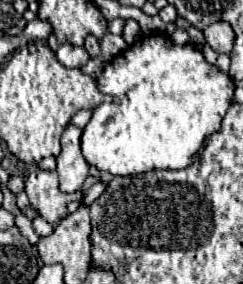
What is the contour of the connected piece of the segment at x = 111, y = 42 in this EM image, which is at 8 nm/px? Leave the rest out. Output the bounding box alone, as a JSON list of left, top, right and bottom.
[81,33,129,78]

